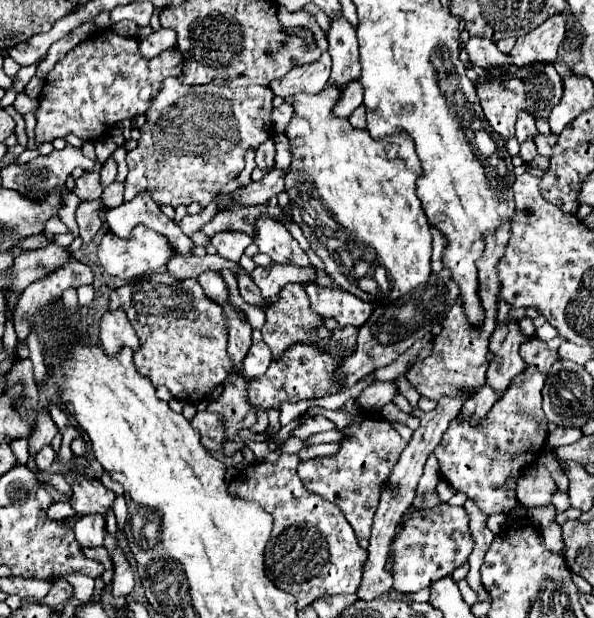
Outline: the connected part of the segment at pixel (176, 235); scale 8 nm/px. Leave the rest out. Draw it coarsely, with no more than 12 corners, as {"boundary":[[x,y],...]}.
{"boundary":[[147,191],[105,215],[121,239],[143,223],[187,255],[191,239],[161,213]]}

